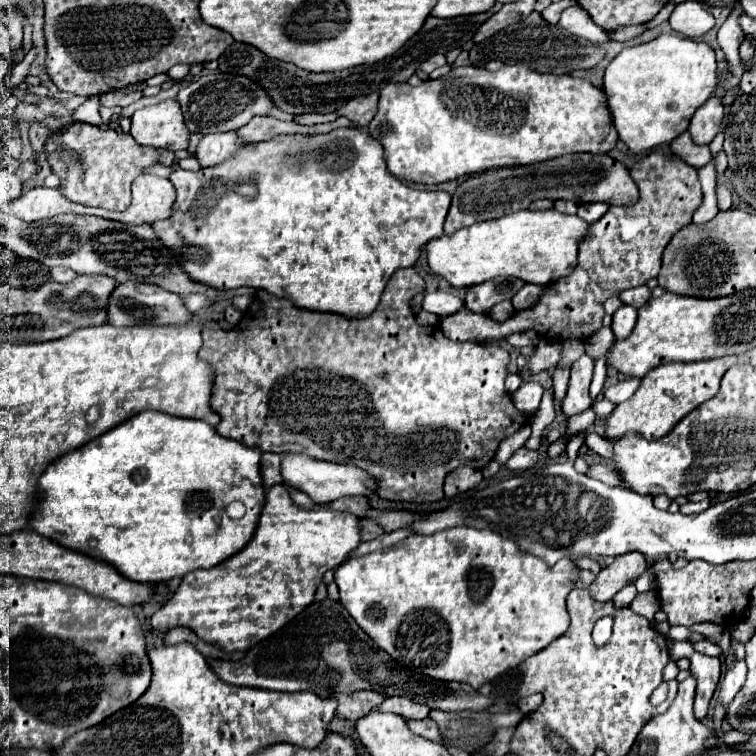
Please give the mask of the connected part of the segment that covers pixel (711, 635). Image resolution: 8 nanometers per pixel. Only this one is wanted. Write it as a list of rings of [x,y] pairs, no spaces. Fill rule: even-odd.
[[[694,624],[694,626],[690,626],[690,630],[692,632],[700,632],[706,640],[718,644],[724,652],[728,652],[730,636],[728,636],[728,632],[722,630],[722,626],[716,626],[716,624]]]

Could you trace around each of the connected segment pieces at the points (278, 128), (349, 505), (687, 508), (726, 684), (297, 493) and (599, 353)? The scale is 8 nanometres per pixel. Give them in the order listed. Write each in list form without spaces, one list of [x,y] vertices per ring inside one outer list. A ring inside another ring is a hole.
[[[258,116],[250,124],[238,130],[238,134],[248,142],[262,142],[278,134],[294,134],[294,132],[308,132],[308,130],[304,130],[304,126],[298,126],[294,122],[282,122],[270,116]]]
[[[354,496],[354,498],[340,498],[340,500],[332,502],[332,504],[328,504],[328,508],[338,510],[338,512],[352,512],[352,514],[362,518],[368,512],[370,504],[368,504],[368,500],[364,496]]]
[[[702,500],[702,502],[686,502],[680,506],[682,514],[698,514],[704,512],[710,506],[710,500]]]
[[[738,660],[736,666],[726,672],[724,682],[722,682],[722,686],[720,686],[720,702],[722,702],[724,708],[728,708],[730,700],[732,700],[732,698],[738,694],[738,690],[742,688],[744,680],[746,680],[746,664],[744,664],[742,660]]]
[[[290,488],[290,496],[292,496],[292,500],[294,500],[298,506],[302,506],[302,508],[314,508],[314,506],[318,506],[318,504],[314,504],[314,502],[308,498],[308,494],[304,494],[302,490]]]
[[[604,326],[604,328],[600,328],[592,338],[588,338],[588,340],[584,342],[584,346],[586,346],[588,356],[590,356],[592,360],[598,360],[598,358],[606,356],[606,352],[608,352],[608,348],[610,348],[612,342],[614,342],[614,332]]]

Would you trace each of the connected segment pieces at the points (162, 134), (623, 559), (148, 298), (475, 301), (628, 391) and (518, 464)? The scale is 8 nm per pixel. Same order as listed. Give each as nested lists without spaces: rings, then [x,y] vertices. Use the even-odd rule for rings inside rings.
[[[164,100],[156,106],[136,110],[132,116],[130,134],[140,144],[168,152],[186,150],[190,138],[180,104],[176,100]]]
[[[640,552],[622,554],[610,566],[602,568],[602,572],[596,576],[596,582],[590,584],[588,592],[594,600],[608,602],[626,584],[634,584],[644,574],[646,568],[648,568],[646,556],[642,556]]]
[[[118,284],[110,296],[108,318],[112,326],[184,326],[194,314],[186,308],[182,298],[160,286],[148,284]]]
[[[492,278],[488,282],[470,286],[464,296],[464,306],[472,312],[488,312],[494,304],[510,300],[522,286],[524,282],[516,278]]]
[[[628,378],[628,380],[622,380],[618,382],[616,386],[610,386],[606,392],[604,392],[604,398],[614,402],[614,404],[620,404],[624,400],[628,400],[640,386],[640,378]]]
[[[520,448],[510,456],[510,460],[506,462],[506,468],[512,472],[518,472],[518,470],[532,468],[536,462],[538,462],[538,452],[528,450],[528,448]]]

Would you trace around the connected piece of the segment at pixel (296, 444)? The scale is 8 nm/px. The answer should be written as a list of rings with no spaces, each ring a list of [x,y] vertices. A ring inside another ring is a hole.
[[[410,268],[398,270],[386,284],[382,300],[378,308],[368,318],[360,320],[348,320],[338,314],[318,314],[296,308],[286,298],[276,298],[268,294],[266,290],[258,290],[252,296],[252,304],[244,312],[244,318],[232,328],[222,330],[216,322],[206,322],[202,326],[202,348],[198,352],[198,358],[208,362],[214,368],[214,382],[212,382],[212,396],[210,406],[220,416],[220,424],[216,426],[216,432],[224,438],[238,440],[246,446],[258,446],[266,452],[286,454],[286,452],[302,452],[314,460],[324,462],[336,462],[336,464],[352,464],[358,466],[374,476],[378,476],[378,494],[386,500],[394,502],[440,502],[444,498],[442,486],[444,478],[454,472],[460,466],[472,466],[476,470],[482,470],[488,466],[488,462],[494,458],[500,442],[508,436],[512,436],[518,428],[528,424],[528,416],[518,412],[512,404],[510,394],[504,388],[506,378],[506,366],[510,362],[508,350],[502,346],[490,344],[482,346],[478,342],[452,342],[448,340],[438,326],[420,326],[412,314],[410,301],[412,296],[424,293],[425,282],[423,278]]]

